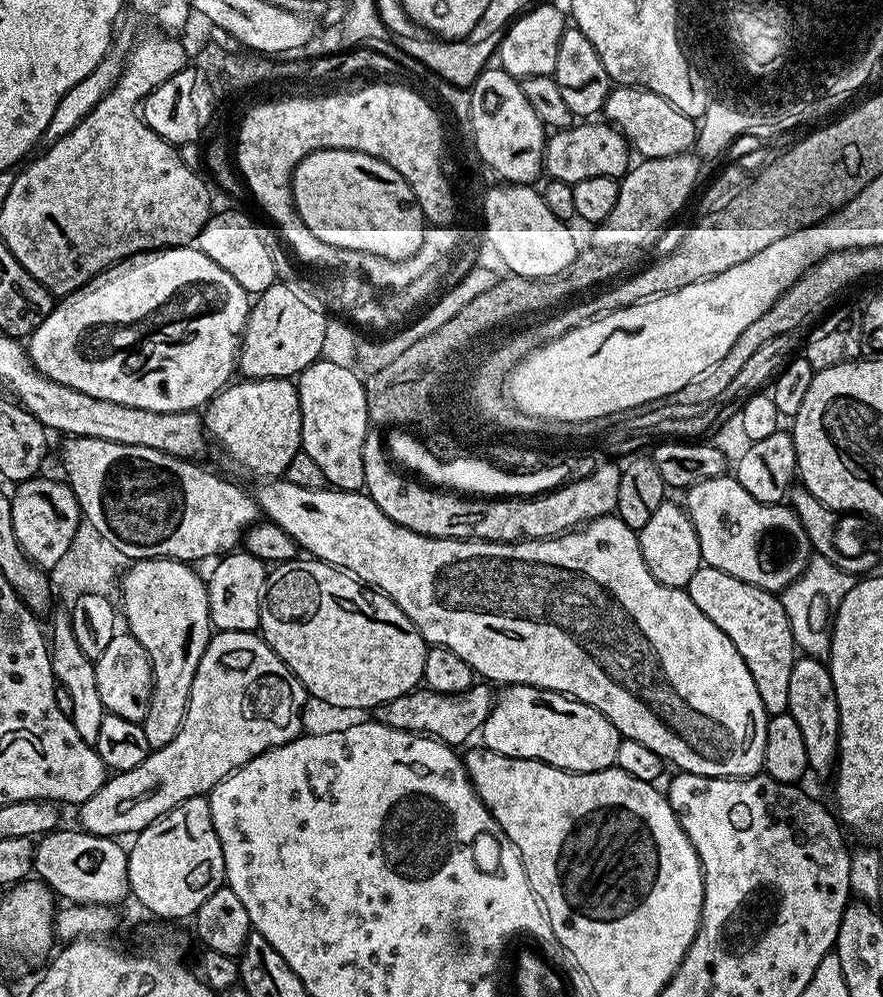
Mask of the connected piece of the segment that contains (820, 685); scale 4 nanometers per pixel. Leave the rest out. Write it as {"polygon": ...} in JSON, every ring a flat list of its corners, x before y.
{"polygon":[[801,655,790,670,789,714,802,730,802,742,806,745,808,767,820,776,833,775,840,751,840,711,834,694,831,667,823,659]]}

